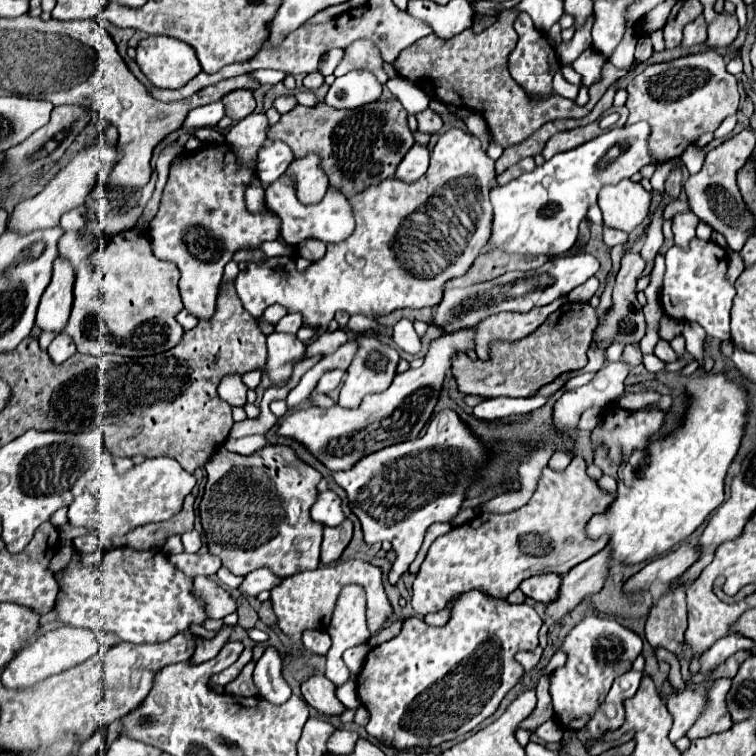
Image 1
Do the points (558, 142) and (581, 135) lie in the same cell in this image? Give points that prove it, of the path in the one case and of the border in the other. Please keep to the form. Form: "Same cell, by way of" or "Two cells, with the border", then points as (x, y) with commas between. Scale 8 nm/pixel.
Same cell, by way of (569, 144)

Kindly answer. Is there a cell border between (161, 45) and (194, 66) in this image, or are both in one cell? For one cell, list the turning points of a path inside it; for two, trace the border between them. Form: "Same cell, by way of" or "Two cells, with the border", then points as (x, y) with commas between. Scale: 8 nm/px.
Same cell, by way of (178, 55)

